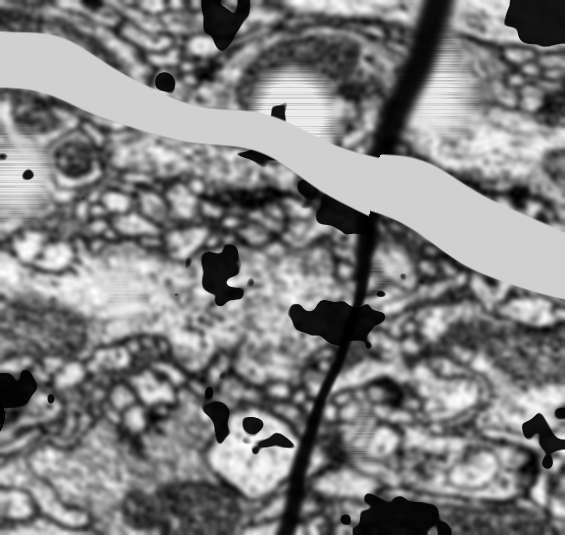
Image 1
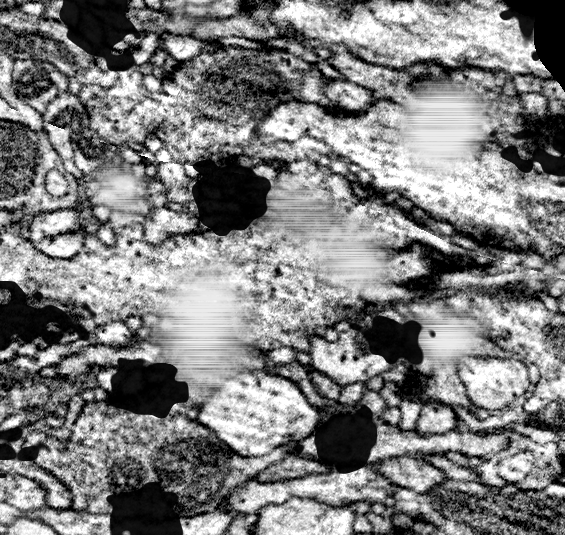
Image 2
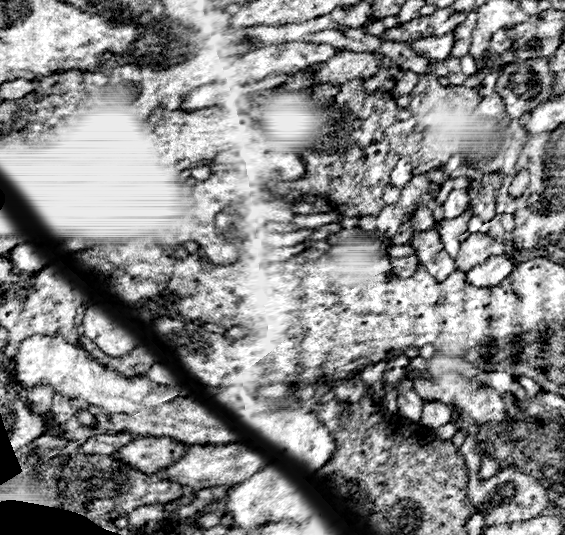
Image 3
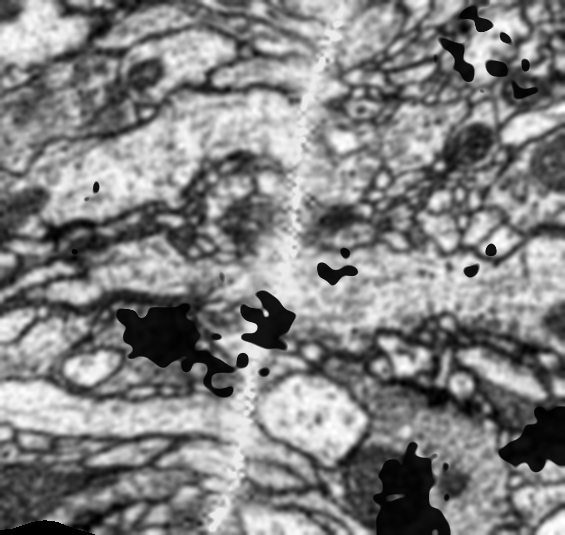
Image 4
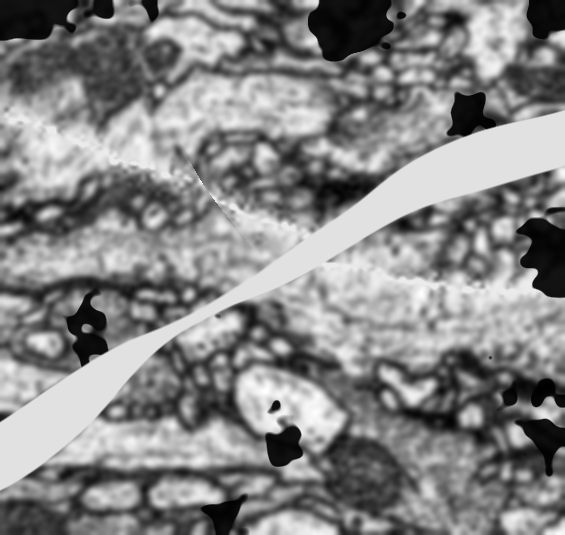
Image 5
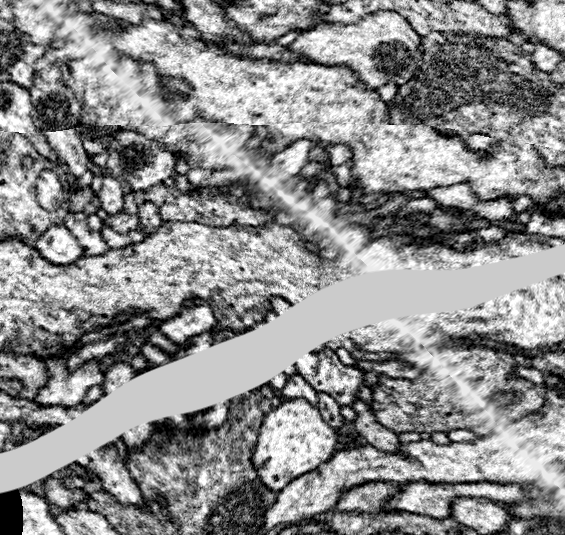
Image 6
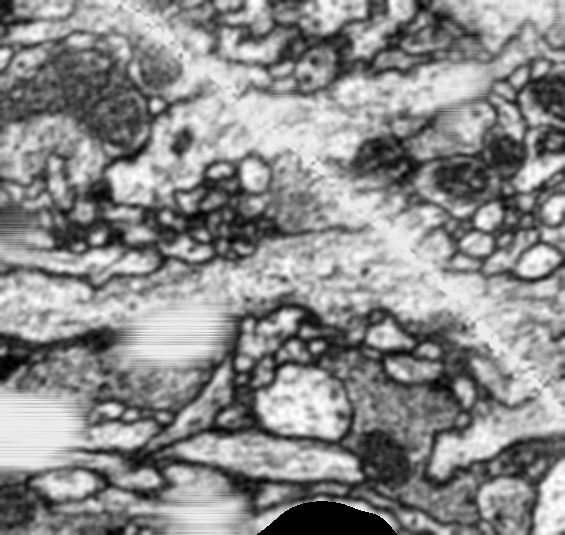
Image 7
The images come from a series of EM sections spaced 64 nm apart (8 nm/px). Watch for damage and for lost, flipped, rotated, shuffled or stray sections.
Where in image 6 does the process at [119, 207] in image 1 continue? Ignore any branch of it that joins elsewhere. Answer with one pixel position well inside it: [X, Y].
[111, 198]

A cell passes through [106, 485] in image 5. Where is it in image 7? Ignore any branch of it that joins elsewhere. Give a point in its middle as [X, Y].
[61, 486]

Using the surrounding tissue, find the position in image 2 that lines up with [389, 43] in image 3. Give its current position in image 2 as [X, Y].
[171, 31]

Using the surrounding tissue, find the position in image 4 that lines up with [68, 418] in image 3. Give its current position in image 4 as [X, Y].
[23, 444]

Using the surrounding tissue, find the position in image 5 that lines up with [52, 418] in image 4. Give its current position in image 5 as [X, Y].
[23, 395]

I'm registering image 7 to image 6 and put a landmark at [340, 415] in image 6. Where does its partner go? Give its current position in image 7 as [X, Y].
[245, 384]

